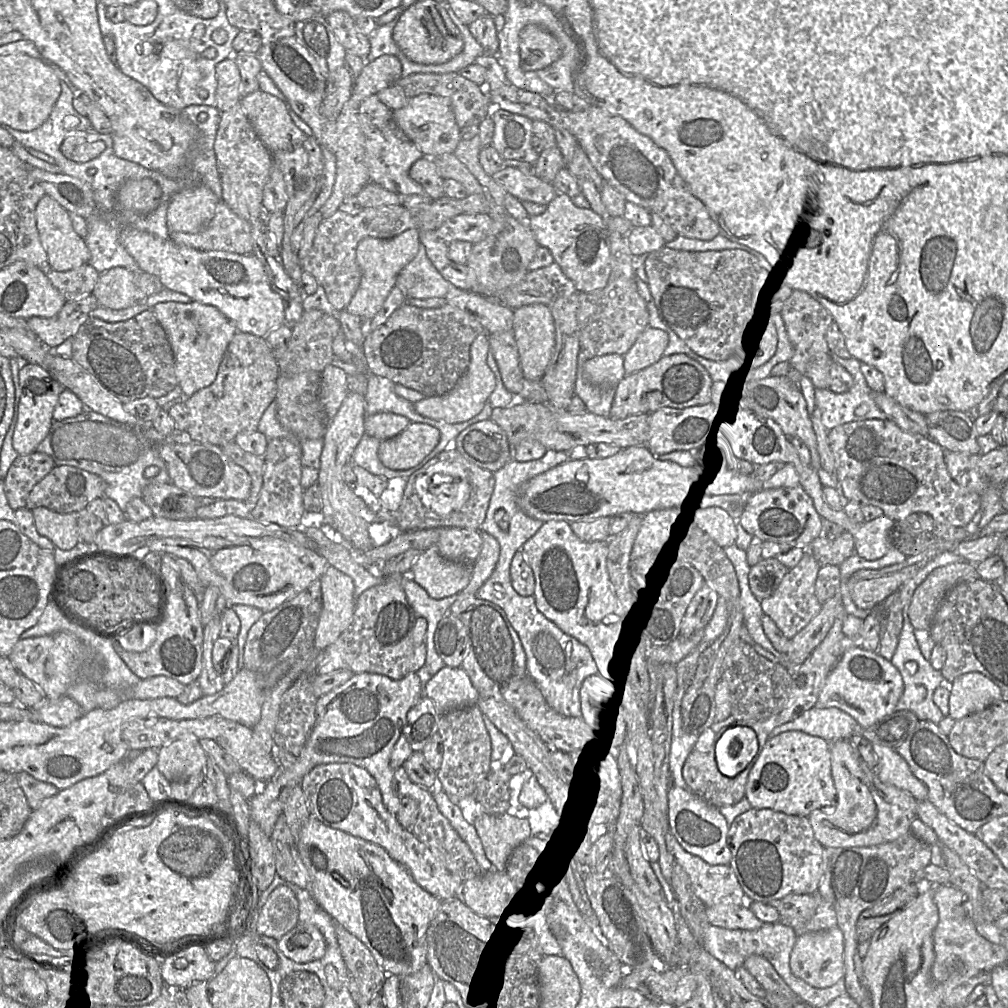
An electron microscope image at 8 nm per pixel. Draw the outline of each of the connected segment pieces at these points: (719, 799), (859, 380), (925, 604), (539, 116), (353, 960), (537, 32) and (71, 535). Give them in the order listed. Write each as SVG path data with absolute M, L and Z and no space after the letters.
M715 744L708 752L703 753L693 750L688 755L682 769L683 778L692 792L700 796L709 804L720 809L723 806L735 805L746 797L746 783L748 781L749 772L755 761L756 757L747 768L736 777L727 777L720 771L716 757Z
M830 350L831 358L852 376L851 388L843 393L816 388L815 403L822 412L822 423L829 431L832 428L859 420L888 419L873 399L873 391L861 371L861 362L854 357L842 358Z
M967 562L949 564L935 569L915 591L909 607L914 629L928 630L947 592L956 584L973 581L979 576L975 565Z
M510 82L488 92L488 96L492 104L492 110L506 110L510 113L523 115L532 121L544 121L553 128L563 128L569 131L605 182L623 194L626 201L658 214L676 231L677 235L699 240L711 240L719 235L719 228L710 217L705 205L690 192L687 184L678 174L668 153L656 145L651 138L639 133L621 116L612 115L605 109L595 105L589 105L583 111L556 111L540 94L520 89Z
M335 924L335 932L349 974L369 1003L376 994L381 993L387 974L377 964L367 947L341 924Z
M527 25L520 33L520 65L524 71L548 67L561 56L558 40L537 25Z
M46 507L31 509L37 532L47 537L55 547L72 549L79 541L77 513L58 513Z

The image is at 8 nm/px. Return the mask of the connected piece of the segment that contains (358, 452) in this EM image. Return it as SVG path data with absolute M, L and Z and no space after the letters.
M364 434L353 453L352 462L371 474L384 476L387 479L396 477L409 478L411 474L417 471L416 467L408 470L392 470L384 466L378 456L381 442L381 440L375 437Z

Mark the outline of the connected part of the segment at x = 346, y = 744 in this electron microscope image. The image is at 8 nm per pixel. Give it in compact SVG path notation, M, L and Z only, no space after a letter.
M357 673L342 686L318 698L316 722L300 755L291 767L280 767L272 779L259 783L258 792L249 800L250 819L270 837L282 814L284 789L301 786L305 775L315 766L332 763L349 763L365 769L375 779L387 810L397 815L400 798L393 789L395 770L390 766L390 756L401 736L408 711L421 698L422 687L416 673L401 680Z

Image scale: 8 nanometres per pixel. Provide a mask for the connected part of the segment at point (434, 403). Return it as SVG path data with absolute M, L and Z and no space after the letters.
M482 333L478 335L470 347L468 369L458 384L444 395L425 397L415 403L416 412L424 417L444 421L448 424L462 423L476 416L496 387L495 375L487 364L489 350L488 334Z

